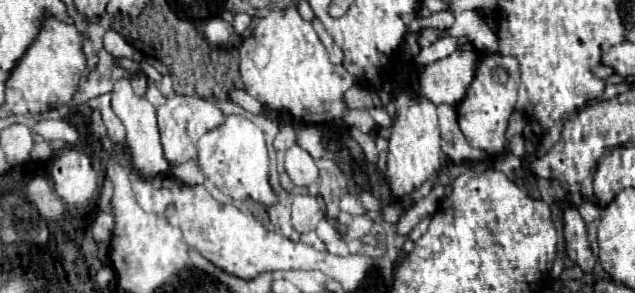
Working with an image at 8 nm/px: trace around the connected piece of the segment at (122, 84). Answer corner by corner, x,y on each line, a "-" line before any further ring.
127,78
117,80
111,94
113,94
113,98
111,98
113,112
121,118
121,122
127,128
127,148
129,148
131,162
137,168
137,172
143,178
153,178
157,174
165,174
169,170
169,162
163,156
163,146
161,146
161,138
159,138
159,128
157,128
155,106
149,104
145,98
135,96

